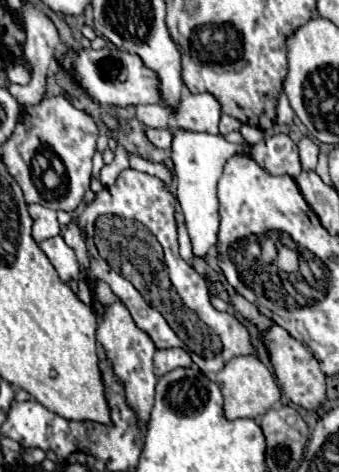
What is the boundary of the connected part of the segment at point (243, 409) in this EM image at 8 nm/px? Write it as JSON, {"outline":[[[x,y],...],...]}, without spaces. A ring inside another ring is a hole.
{"outline":[[[237,356],[235,360],[227,362],[225,368],[217,374],[215,380],[223,392],[225,400],[225,418],[237,420],[237,418],[259,418],[267,414],[279,400],[281,390],[271,374],[271,370],[255,356]]]}

